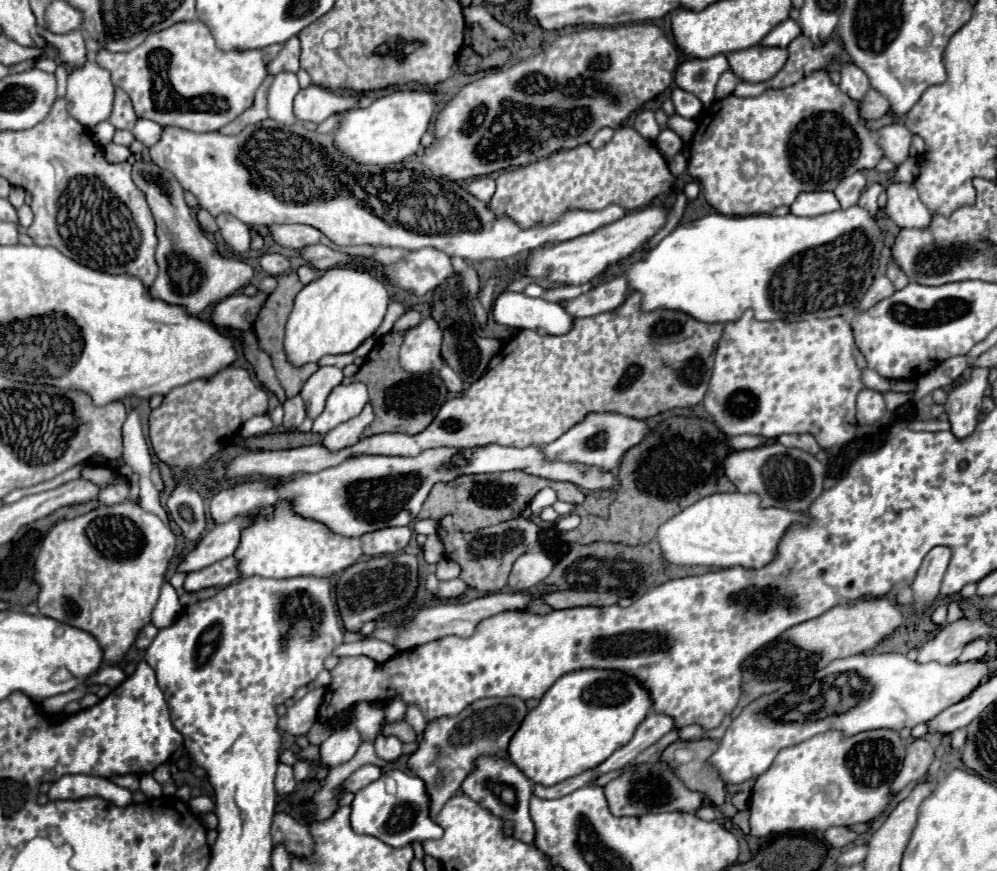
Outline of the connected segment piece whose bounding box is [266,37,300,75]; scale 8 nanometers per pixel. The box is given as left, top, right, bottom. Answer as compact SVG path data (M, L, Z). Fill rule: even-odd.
M292 37L292 39L288 39L288 43L284 43L284 49L278 53L278 57L268 63L268 67L266 67L268 75L278 75L282 71L296 73L298 55L300 55L300 41L298 41L298 37Z

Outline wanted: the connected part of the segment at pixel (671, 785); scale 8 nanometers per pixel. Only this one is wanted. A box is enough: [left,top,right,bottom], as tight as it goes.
[604,759,702,817]

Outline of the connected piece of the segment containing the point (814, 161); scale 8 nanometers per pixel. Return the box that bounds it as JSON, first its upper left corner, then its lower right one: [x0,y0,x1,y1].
[688,71,884,215]

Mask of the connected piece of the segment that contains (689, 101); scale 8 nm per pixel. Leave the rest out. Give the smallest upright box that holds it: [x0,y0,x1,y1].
[672,87,702,119]

